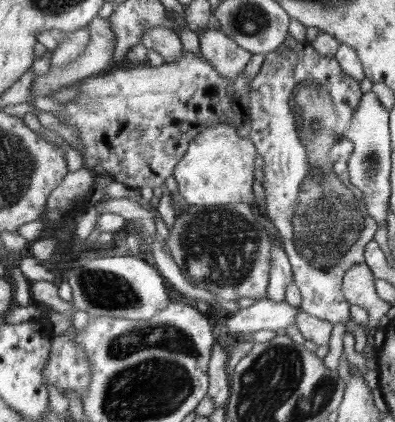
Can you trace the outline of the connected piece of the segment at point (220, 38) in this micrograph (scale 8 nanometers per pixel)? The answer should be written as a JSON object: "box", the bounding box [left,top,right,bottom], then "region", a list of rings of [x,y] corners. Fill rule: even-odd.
{"box":[198,24,253,77],"region":[[[215,24],[207,26],[207,30],[198,34],[201,54],[219,72],[222,77],[236,77],[243,73],[246,64],[253,56],[241,49],[231,38],[228,38]]]}

